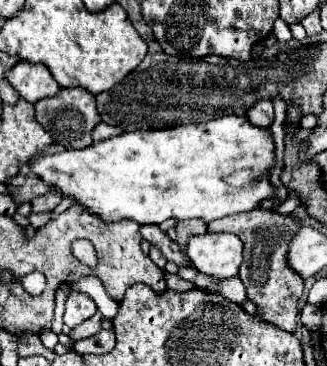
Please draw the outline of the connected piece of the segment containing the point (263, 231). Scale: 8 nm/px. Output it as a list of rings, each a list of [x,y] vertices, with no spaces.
[[[250,210],[240,212],[238,216],[228,216],[208,224],[208,232],[232,232],[244,244],[244,264],[240,266],[238,276],[246,286],[248,300],[256,306],[256,316],[268,324],[274,324],[280,330],[294,332],[298,318],[298,298],[302,296],[304,280],[286,264],[286,248],[290,236],[298,232],[300,222],[290,216],[280,216],[274,210]]]

